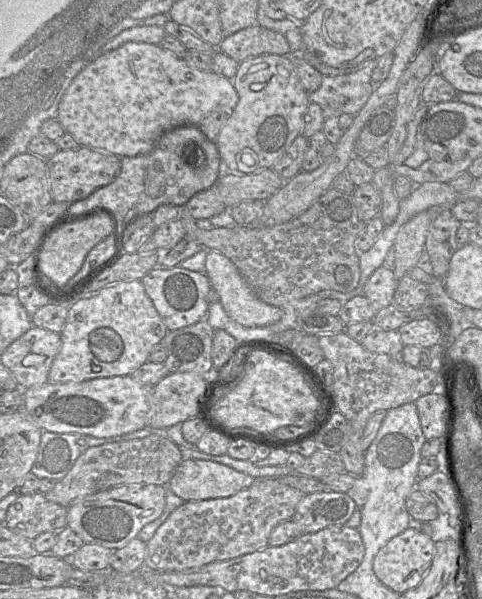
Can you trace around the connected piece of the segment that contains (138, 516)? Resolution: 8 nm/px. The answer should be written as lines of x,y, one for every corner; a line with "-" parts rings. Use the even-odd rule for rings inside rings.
126,484
97,492
67,508
67,527
85,544
96,544
111,550
126,546
137,537
144,526
159,518
165,508
164,486

